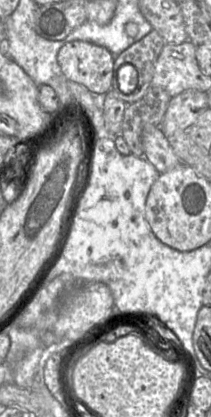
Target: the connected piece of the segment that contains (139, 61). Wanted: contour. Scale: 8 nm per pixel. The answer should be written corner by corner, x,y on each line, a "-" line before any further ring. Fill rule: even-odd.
152,29
140,41
115,56
112,90
126,104
132,104
142,99
152,85
155,62
165,45
166,42
161,35
-
124,64
133,65
138,74
137,88
131,94
124,94
119,87
118,71

